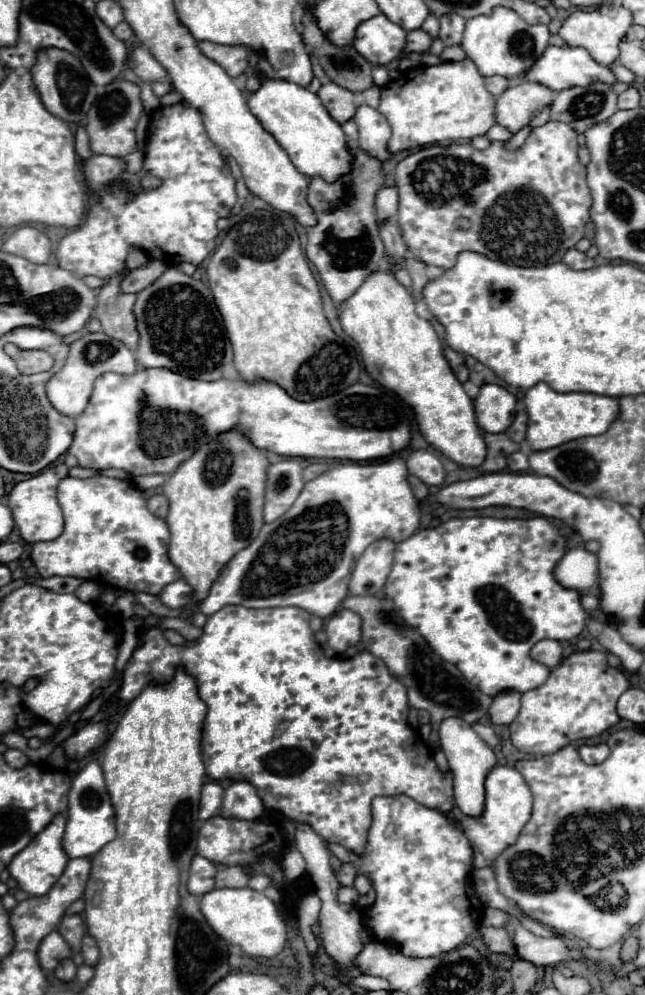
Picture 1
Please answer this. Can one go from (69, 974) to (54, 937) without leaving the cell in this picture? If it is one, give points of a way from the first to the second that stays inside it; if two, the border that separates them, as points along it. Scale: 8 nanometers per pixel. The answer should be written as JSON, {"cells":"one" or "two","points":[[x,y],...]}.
{"cells":"two","points":[[52,973],[54,969],[63,960],[65,960],[66,957],[72,957]]}

